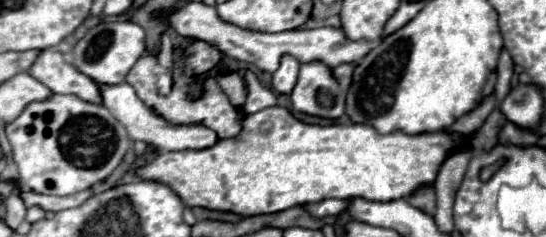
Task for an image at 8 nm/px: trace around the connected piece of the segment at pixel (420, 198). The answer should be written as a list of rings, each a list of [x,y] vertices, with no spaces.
[[[425,186],[421,190],[417,190],[413,196],[407,198],[407,202],[419,210],[423,210],[425,214],[435,214],[435,190],[431,186]]]

